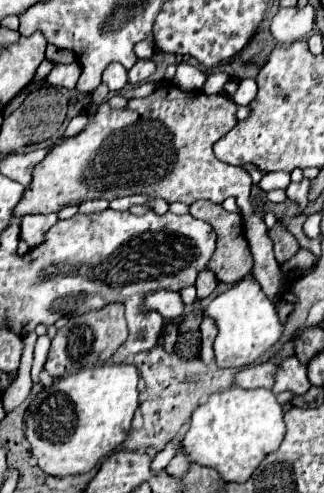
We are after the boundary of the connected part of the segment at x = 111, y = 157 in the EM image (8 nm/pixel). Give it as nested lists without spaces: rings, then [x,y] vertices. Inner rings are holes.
[[[160,85],[154,93],[150,93],[144,99],[130,99],[124,109],[112,109],[108,103],[102,103],[94,121],[76,137],[66,139],[50,149],[50,153],[36,165],[34,179],[28,185],[28,191],[24,193],[24,203],[16,207],[16,217],[28,215],[28,213],[52,213],[60,211],[66,205],[80,205],[88,199],[116,199],[116,197],[128,197],[128,195],[146,195],[146,197],[160,197],[168,203],[182,201],[186,205],[192,205],[198,199],[206,199],[212,203],[222,203],[226,197],[236,197],[238,205],[244,211],[244,219],[248,225],[246,239],[250,243],[250,251],[254,257],[254,279],[260,283],[264,295],[272,303],[282,301],[282,287],[284,287],[284,275],[278,267],[278,261],[274,259],[272,241],[266,233],[266,225],[262,219],[252,213],[252,177],[244,167],[230,167],[222,161],[218,161],[212,153],[212,145],[216,139],[226,135],[236,125],[236,111],[238,105],[224,93],[206,95],[204,91],[182,91],[176,85]]]

